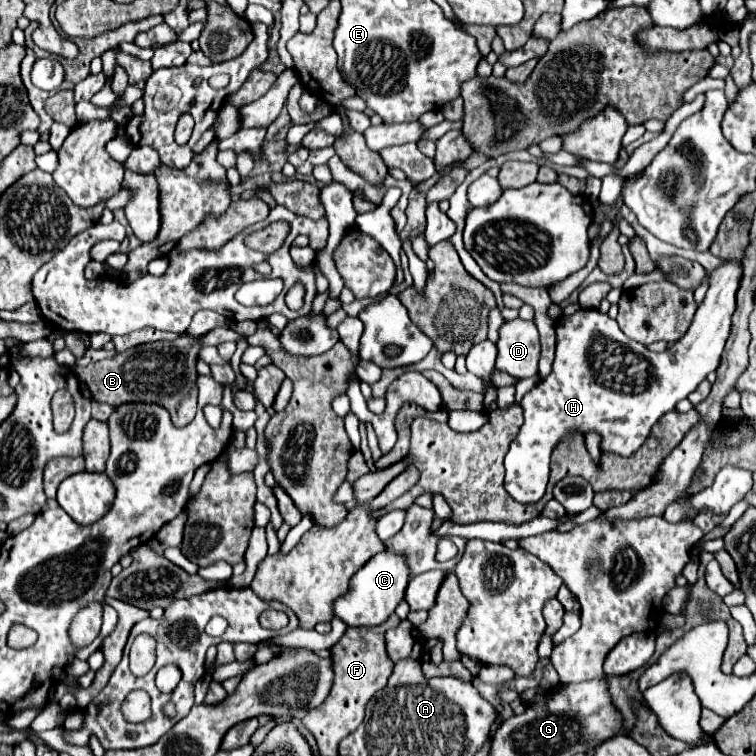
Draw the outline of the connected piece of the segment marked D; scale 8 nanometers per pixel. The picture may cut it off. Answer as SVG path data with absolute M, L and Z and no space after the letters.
M505 321L499 329L495 369L505 371L517 379L533 377L539 371L539 349L539 333L533 321Z

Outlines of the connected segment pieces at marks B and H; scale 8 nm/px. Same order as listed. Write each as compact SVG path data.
M181 335L175 341L155 341L155 343L145 343L139 347L131 347L123 353L115 353L111 359L103 359L97 363L89 363L87 367L77 367L77 377L89 385L91 397L101 403L109 403L117 407L119 403L129 403L129 401L147 401L147 403L163 403L171 411L171 421L175 427L185 427L187 423L193 421L195 411L197 411L197 371L195 371L195 361L197 361L199 345L193 343L193 337Z
M723 263L723 267L715 269L711 273L711 285L707 289L707 295L697 307L697 313L693 317L689 331L671 347L667 347L663 353L653 353L645 345L635 343L633 339L627 339L627 335L623 335L623 331L619 329L617 321L605 313L599 313L597 309L591 309L591 311L577 309L573 315L561 315L555 321L557 345L555 345L553 369L521 399L521 407L525 411L525 423L517 439L511 443L511 449L505 457L507 493L519 503L527 503L527 505L537 503L545 495L550 473L551 451L555 443L559 443L559 439L563 439L573 429L581 429L583 433L591 429L599 431L603 437L601 441L603 451L615 451L623 457L635 453L645 443L655 421L667 411L673 411L677 401L693 393L697 385L711 371L719 367L721 353L729 337L731 315L735 311L735 293L739 289L739 279L741 279L739 263Z

